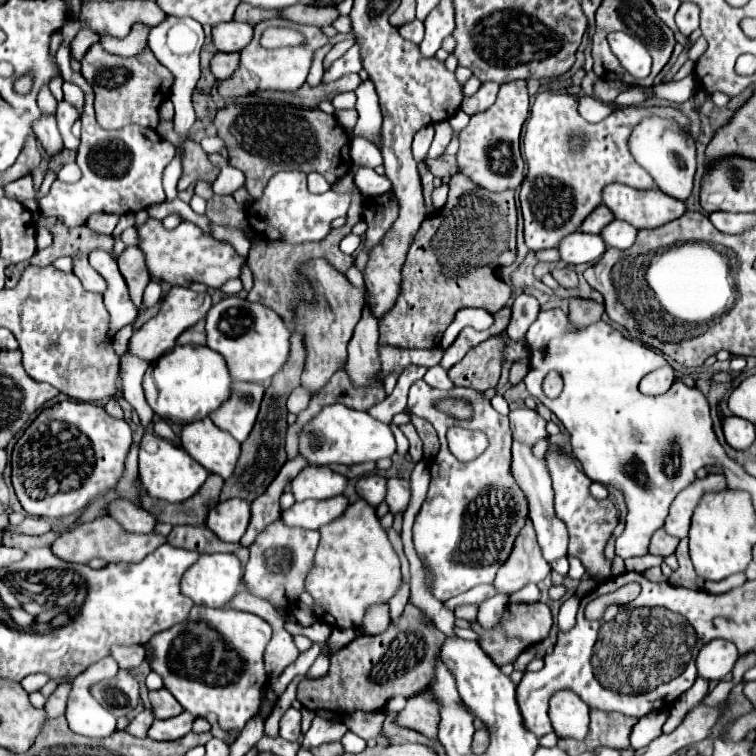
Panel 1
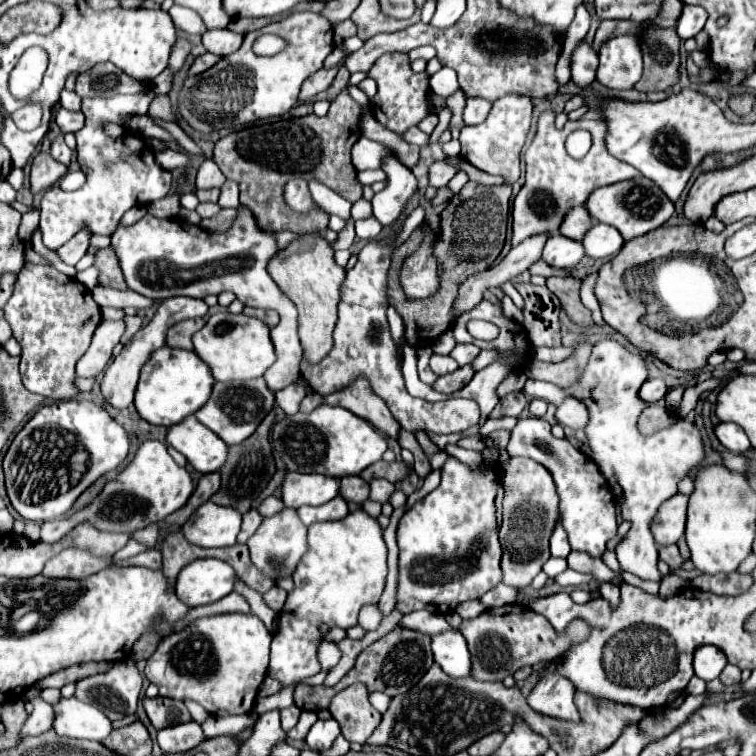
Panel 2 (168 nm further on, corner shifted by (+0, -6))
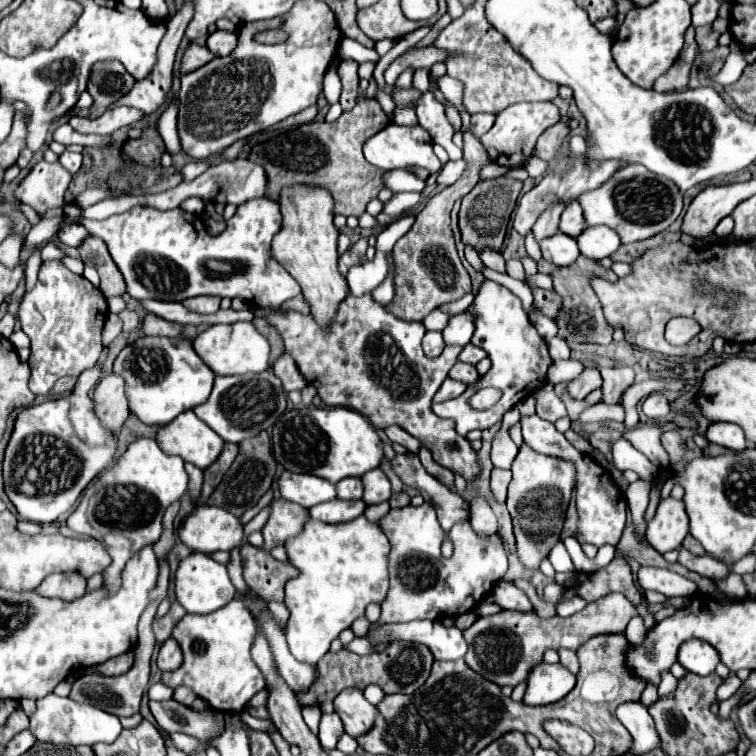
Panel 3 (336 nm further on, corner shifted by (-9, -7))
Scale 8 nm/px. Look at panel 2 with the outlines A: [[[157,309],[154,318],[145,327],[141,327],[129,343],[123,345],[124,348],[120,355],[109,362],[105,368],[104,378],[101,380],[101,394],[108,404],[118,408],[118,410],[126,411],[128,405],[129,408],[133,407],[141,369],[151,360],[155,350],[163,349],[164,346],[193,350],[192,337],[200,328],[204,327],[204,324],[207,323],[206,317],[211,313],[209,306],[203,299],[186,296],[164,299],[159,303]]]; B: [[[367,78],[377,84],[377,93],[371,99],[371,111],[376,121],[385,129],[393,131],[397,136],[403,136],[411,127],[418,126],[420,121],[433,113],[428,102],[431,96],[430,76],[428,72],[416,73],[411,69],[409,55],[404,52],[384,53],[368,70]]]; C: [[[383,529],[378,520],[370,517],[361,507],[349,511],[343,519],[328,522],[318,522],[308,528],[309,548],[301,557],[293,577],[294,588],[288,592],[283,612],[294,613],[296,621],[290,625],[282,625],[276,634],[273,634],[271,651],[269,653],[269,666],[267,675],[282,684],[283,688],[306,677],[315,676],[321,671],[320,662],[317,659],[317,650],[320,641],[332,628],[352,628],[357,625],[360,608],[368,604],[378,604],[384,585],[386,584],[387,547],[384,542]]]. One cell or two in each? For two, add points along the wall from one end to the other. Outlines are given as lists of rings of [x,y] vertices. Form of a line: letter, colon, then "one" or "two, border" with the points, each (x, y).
A: two, border (205, 318), (192, 317), (179, 320), (166, 333), (166, 345)
B: one
C: one

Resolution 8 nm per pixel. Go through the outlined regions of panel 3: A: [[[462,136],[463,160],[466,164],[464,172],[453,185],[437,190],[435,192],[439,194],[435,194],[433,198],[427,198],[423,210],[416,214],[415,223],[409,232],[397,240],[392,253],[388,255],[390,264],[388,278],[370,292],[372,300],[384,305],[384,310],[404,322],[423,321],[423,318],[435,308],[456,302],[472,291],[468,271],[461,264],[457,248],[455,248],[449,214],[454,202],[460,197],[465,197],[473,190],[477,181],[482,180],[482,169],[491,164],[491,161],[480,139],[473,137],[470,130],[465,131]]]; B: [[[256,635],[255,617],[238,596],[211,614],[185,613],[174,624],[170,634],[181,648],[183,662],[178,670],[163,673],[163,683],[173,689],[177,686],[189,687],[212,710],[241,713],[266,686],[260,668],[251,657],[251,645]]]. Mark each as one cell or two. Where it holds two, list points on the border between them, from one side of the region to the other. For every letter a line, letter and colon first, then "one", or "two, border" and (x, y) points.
A: two, border (391, 254), (393, 261), (391, 277), (393, 295), (390, 302), (384, 305)
B: one

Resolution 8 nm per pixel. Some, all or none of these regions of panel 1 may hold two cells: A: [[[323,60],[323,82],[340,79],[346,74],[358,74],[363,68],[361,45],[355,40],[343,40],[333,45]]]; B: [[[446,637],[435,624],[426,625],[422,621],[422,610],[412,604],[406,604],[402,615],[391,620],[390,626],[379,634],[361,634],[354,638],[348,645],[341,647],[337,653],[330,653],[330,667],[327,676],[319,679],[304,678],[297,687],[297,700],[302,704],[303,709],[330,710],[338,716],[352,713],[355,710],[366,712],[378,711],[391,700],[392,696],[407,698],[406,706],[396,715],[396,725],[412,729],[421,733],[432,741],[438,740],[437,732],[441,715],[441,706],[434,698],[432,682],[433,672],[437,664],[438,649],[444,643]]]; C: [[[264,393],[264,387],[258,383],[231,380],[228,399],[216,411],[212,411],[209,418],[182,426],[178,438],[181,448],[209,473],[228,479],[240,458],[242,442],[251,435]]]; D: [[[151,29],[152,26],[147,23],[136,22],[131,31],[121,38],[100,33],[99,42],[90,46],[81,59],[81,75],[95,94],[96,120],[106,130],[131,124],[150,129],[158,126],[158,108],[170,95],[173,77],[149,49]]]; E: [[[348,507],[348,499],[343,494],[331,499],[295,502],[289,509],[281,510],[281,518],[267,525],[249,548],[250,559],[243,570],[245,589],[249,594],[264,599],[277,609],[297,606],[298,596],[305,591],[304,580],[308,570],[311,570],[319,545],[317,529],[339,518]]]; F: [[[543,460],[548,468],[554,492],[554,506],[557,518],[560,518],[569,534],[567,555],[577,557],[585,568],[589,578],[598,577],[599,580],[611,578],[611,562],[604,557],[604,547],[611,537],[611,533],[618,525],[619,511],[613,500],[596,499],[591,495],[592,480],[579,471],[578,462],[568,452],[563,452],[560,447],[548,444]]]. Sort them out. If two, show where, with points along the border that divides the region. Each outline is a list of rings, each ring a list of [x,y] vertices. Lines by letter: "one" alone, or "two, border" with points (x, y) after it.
A: two, border (355, 41), (340, 56), (326, 72)
B: two, border (431, 683), (416, 694), (406, 697)
C: two, border (208, 418), (224, 430), (240, 444)
D: two, border (99, 41), (100, 45), (108, 52), (124, 57), (140, 54), (145, 49), (148, 49)
E: two, border (281, 517), (290, 526), (316, 530)
F: one

